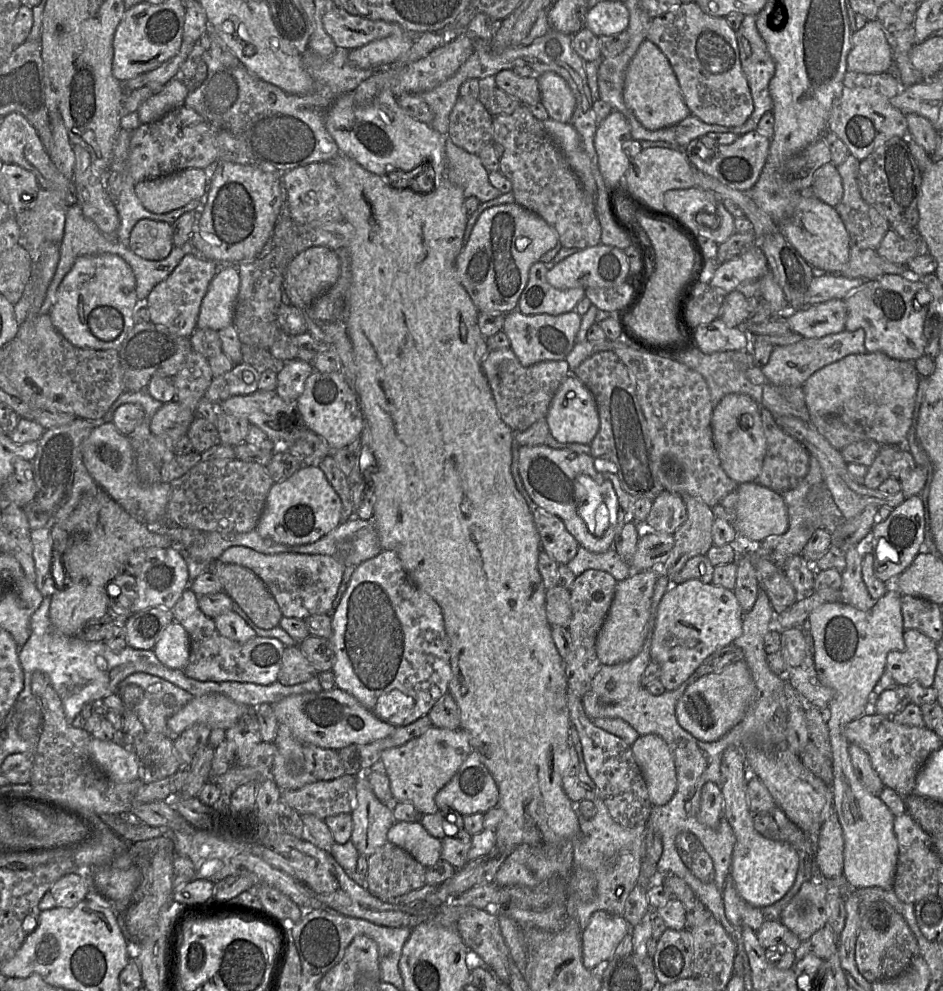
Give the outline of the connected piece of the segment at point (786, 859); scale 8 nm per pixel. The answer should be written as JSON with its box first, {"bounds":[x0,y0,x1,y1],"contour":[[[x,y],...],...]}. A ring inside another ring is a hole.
{"bounds":[720,747,799,907],"contour":[[[735,747],[727,748],[721,759],[720,790],[723,795],[723,816],[732,827],[736,843],[732,854],[730,876],[739,895],[748,903],[764,907],[779,901],[791,888],[799,867],[795,849],[788,843],[765,838],[754,827],[753,816],[747,801],[748,777],[746,758]]]}

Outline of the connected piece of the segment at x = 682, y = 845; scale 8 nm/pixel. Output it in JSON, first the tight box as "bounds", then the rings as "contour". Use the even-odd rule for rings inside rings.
{"bounds":[676,832,715,883],"contour":[[[682,832],[676,838],[676,848],[684,865],[703,883],[715,883],[712,860],[698,838],[690,832]]]}

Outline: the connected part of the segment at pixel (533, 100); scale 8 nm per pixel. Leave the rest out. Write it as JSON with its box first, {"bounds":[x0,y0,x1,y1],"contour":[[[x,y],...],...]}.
{"bounds":[490,69,540,105],"contour":[[[513,69],[502,70],[490,80],[494,86],[516,97],[523,105],[533,105],[540,101],[538,79],[520,77]]]}

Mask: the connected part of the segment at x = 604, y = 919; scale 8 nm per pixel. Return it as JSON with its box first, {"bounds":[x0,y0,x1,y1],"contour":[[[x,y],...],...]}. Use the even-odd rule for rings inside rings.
{"bounds":[582,911,631,971],"contour":[[[596,911],[582,931],[584,966],[592,971],[600,970],[614,956],[619,943],[631,929],[622,915]]]}

